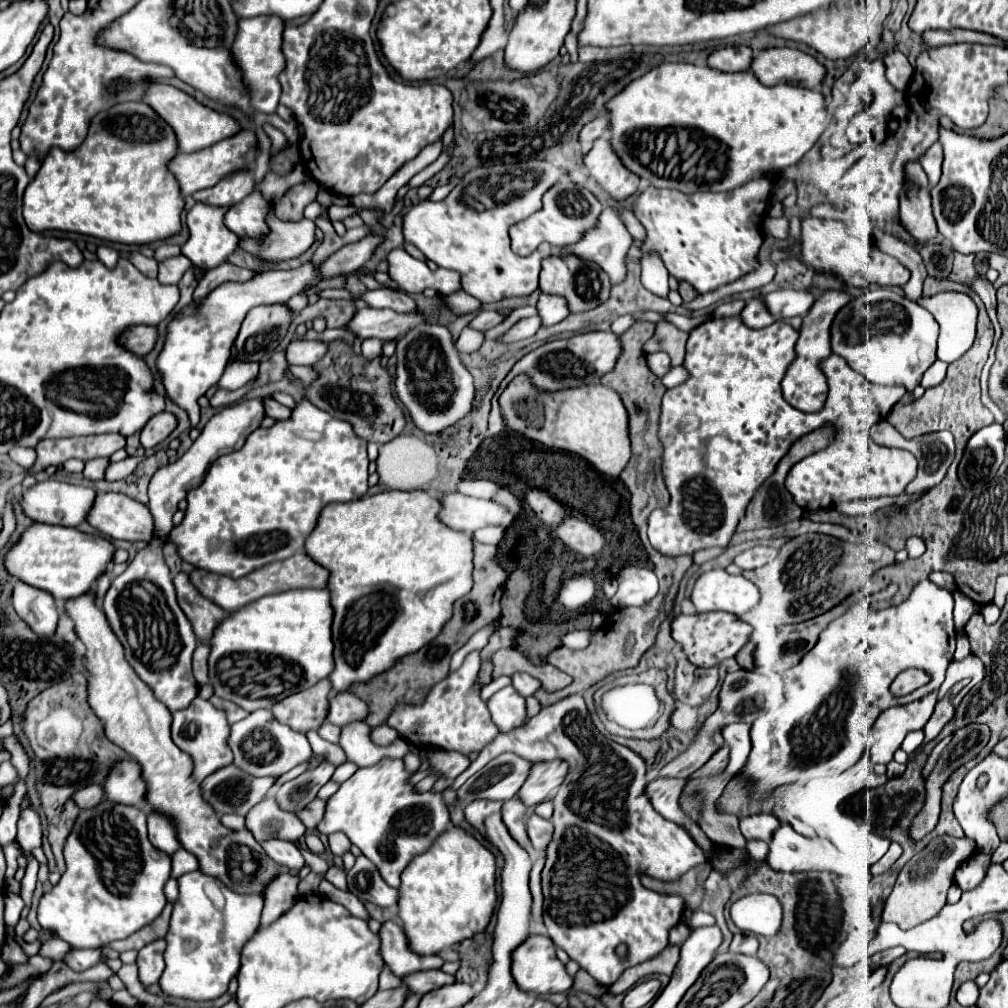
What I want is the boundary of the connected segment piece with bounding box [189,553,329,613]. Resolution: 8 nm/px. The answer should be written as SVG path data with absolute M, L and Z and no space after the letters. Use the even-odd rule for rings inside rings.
M295 553L289 559L265 565L265 567L255 569L249 575L239 577L239 579L209 573L209 571L203 571L203 569L193 569L189 573L189 579L205 599L209 599L215 605L219 605L221 609L233 613L233 611L241 609L243 605L247 605L247 603L251 603L251 601L255 601L259 597L271 595L271 593L279 593L279 591L287 591L287 589L295 589L295 587L319 587L321 589L321 587L327 585L329 571L325 567L317 565L311 557L307 557L307 553Z

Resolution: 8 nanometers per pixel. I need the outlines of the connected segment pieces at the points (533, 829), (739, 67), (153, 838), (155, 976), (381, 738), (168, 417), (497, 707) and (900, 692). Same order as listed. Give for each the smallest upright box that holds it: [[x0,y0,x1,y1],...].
[[527,813,553,849],[707,47,753,71],[147,813,181,855],[137,939,165,987],[371,725,397,747],[141,411,177,449],[487,685,527,733],[891,669,917,697]]

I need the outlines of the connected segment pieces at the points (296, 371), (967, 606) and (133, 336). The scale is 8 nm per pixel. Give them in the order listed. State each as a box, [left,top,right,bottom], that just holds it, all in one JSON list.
[[289,367,315,385],[953,591,977,633],[119,325,157,357]]

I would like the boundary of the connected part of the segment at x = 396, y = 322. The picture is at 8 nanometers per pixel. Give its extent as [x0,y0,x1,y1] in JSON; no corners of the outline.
[345,309,425,341]

